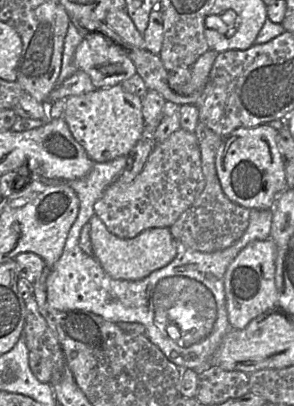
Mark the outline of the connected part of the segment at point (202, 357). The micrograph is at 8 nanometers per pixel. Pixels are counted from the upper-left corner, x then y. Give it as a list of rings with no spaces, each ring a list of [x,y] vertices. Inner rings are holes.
[[[125,155],[107,162],[94,162],[84,177],[66,182],[78,197],[79,211],[68,232],[62,254],[48,274],[47,304],[60,311],[91,312],[113,323],[140,323],[146,328],[146,337],[159,347],[167,359],[180,369],[197,372],[210,362],[231,329],[224,291],[225,272],[248,243],[270,238],[274,209],[250,210],[249,224],[244,234],[224,250],[203,253],[177,242],[176,257],[168,265],[141,280],[113,279],[93,256],[82,251],[79,237],[82,227],[94,215],[95,203],[106,188],[117,180],[126,163]]]

